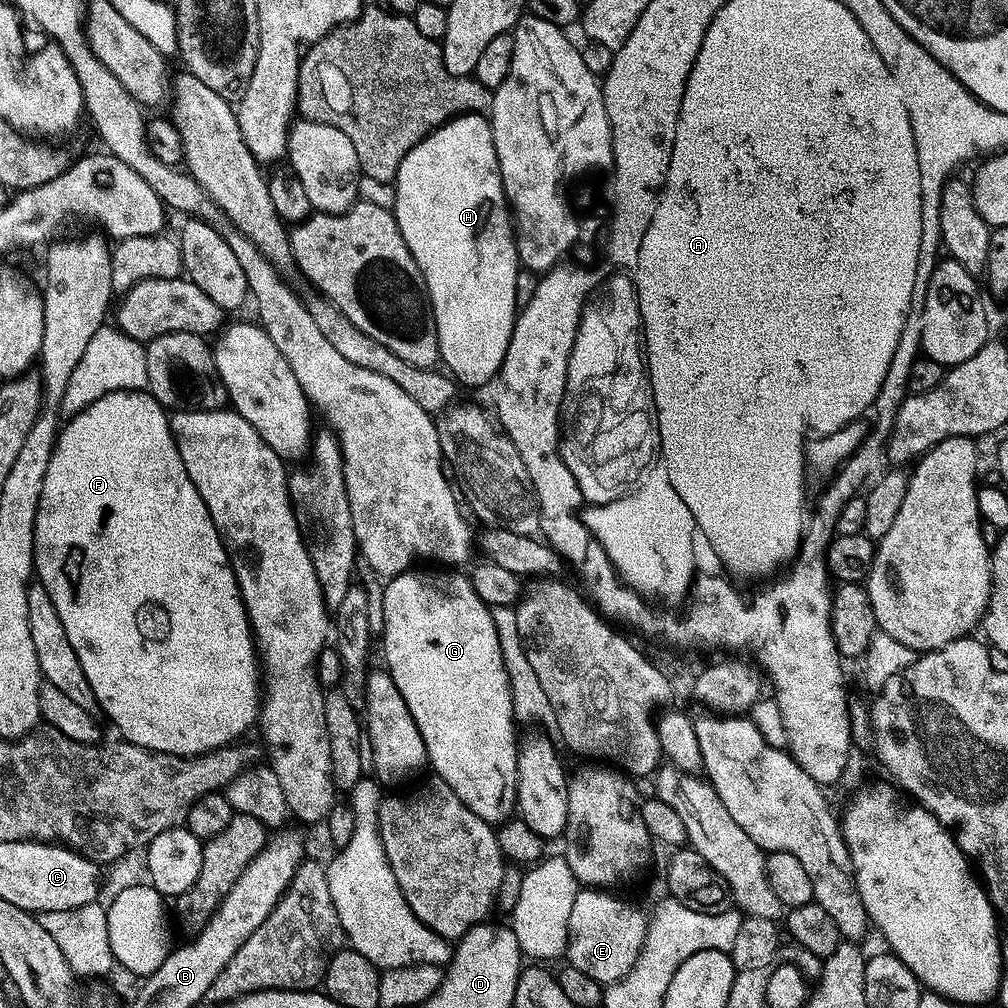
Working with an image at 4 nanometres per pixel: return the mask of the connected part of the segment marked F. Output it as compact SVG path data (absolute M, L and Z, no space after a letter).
M111 326L101 328L100 333L90 342L90 346L86 346L86 354L82 358L78 370L74 370L74 378L70 378L70 386L66 386L66 398L64 399L62 412L65 417L76 417L69 424L67 421L63 425L60 439L57 440L56 449L52 455L50 470L46 474L46 482L42 490L42 502L36 515L36 567L34 572L38 577L39 583L43 584L46 591L49 592L50 598L53 599L54 609L57 610L58 617L61 618L62 625L66 628L66 635L70 638L70 643L74 646L74 651L78 654L78 659L82 664L83 670L86 672L86 678L90 680L90 686L93 687L94 694L97 696L99 709L116 723L117 730L124 735L121 737L127 743L134 746L145 748L151 752L161 752L167 756L182 756L185 758L207 756L209 752L214 752L217 748L226 748L237 743L241 738L247 737L244 735L251 728L255 729L257 727L262 707L262 664L258 659L256 638L252 635L252 621L248 619L248 611L244 605L244 599L240 593L236 575L232 569L231 562L228 560L228 552L224 549L224 540L214 526L214 518L210 518L210 510L206 506L206 502L202 502L202 494L198 494L194 482L190 482L190 474L186 474L186 466L182 462L182 454L178 454L176 439L172 437L172 422L169 413L163 404L159 404L152 395L145 391L148 388L148 349L145 345L139 344L137 340L130 338L124 332L117 330L115 327L112 328Z

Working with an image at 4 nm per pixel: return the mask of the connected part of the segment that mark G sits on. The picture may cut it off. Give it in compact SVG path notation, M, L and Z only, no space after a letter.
M413 570L410 572L403 572L402 575L396 577L395 580L387 581L386 587L388 589L384 592L384 660L386 671L392 676L394 684L398 686L398 690L402 692L402 697L405 698L406 704L409 707L410 714L413 715L414 722L417 723L418 730L421 731L422 738L425 739L426 750L428 751L428 763L431 770L433 769L435 775L439 779L445 780L449 784L451 790L478 816L484 819L486 823L493 826L503 826L511 821L518 812L518 793L520 790L520 748L518 747L518 740L516 744L516 728L518 729L518 721L514 714L514 702L512 701L512 687L510 686L510 678L506 674L506 662L502 658L502 642L498 642L498 630L494 630L494 618L492 617L492 608L485 604L484 599L481 598L477 592L476 587L471 582L467 575L465 576L439 576L436 572L420 572L421 570Z

